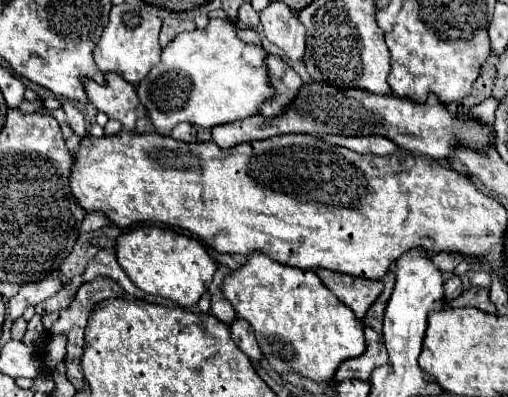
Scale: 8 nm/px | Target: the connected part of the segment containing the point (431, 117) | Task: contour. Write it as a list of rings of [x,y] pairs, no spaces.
[[[308,83],[308,85],[302,85],[302,89],[298,91],[298,95],[292,99],[292,103],[286,107],[282,115],[266,119],[264,115],[258,113],[242,121],[218,125],[212,129],[212,141],[220,149],[226,149],[240,143],[260,141],[260,139],[268,139],[284,133],[308,133],[314,137],[382,135],[410,153],[428,155],[432,159],[446,159],[456,143],[472,147],[476,151],[484,151],[484,147],[488,145],[490,129],[482,127],[478,121],[472,121],[468,117],[450,115],[448,109],[434,95],[430,95],[426,105],[418,105],[404,97],[376,95],[364,89],[340,89],[340,87],[336,89],[328,83]]]

